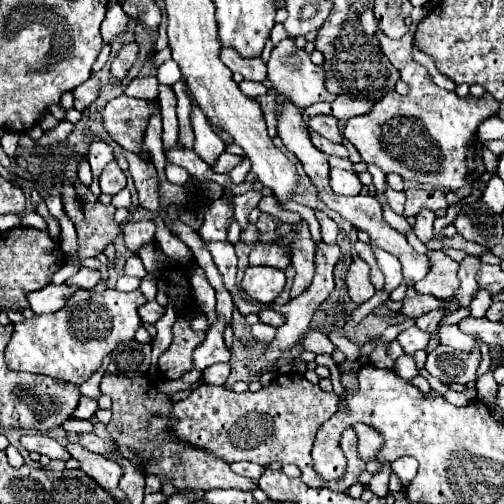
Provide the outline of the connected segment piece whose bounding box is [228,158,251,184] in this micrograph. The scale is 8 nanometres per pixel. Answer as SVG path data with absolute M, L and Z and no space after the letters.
M243 158L242 162L228 173L228 177L234 184L242 183L250 169L251 162L247 158Z

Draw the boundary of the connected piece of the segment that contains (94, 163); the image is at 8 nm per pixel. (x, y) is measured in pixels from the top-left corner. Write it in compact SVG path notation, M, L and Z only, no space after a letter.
M96 140L92 142L92 148L90 148L90 154L88 154L88 162L92 166L92 174L94 178L98 178L104 170L104 166L112 160L112 148L108 144L104 144L102 140Z

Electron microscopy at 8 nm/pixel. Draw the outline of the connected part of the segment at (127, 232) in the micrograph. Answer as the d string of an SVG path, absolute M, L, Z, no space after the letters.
M140 220L140 222L126 224L122 228L122 238L126 248L132 254L138 254L142 246L154 242L154 232L156 232L156 224L152 220Z

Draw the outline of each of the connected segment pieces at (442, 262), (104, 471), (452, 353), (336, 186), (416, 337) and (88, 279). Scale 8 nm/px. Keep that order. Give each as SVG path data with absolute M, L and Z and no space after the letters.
M442 250L428 252L428 258L432 260L432 268L424 280L414 284L414 288L420 294L430 294L438 300L448 300L458 284L458 276L456 276L458 262L450 260Z
M72 432L66 434L66 450L80 462L80 470L84 470L90 478L94 478L104 490L116 492L116 496L124 496L124 492L118 490L118 480L122 476L122 468L116 462L106 460L102 454L94 454L86 450L80 444L80 434Z
M440 344L436 350L428 354L426 370L442 384L452 384L452 382L468 384L476 380L478 364L480 364L480 350L466 354Z
M340 168L330 170L330 186L340 196L356 196L362 188L362 182L354 172L346 172Z
M416 324L410 326L408 330L402 330L396 338L400 342L400 346L404 348L406 354L412 354L416 350L422 350L428 344L428 334L424 334L424 330L420 330Z
M80 268L72 278L66 280L68 286L80 286L80 288L94 288L100 282L100 272L92 270L92 268Z

